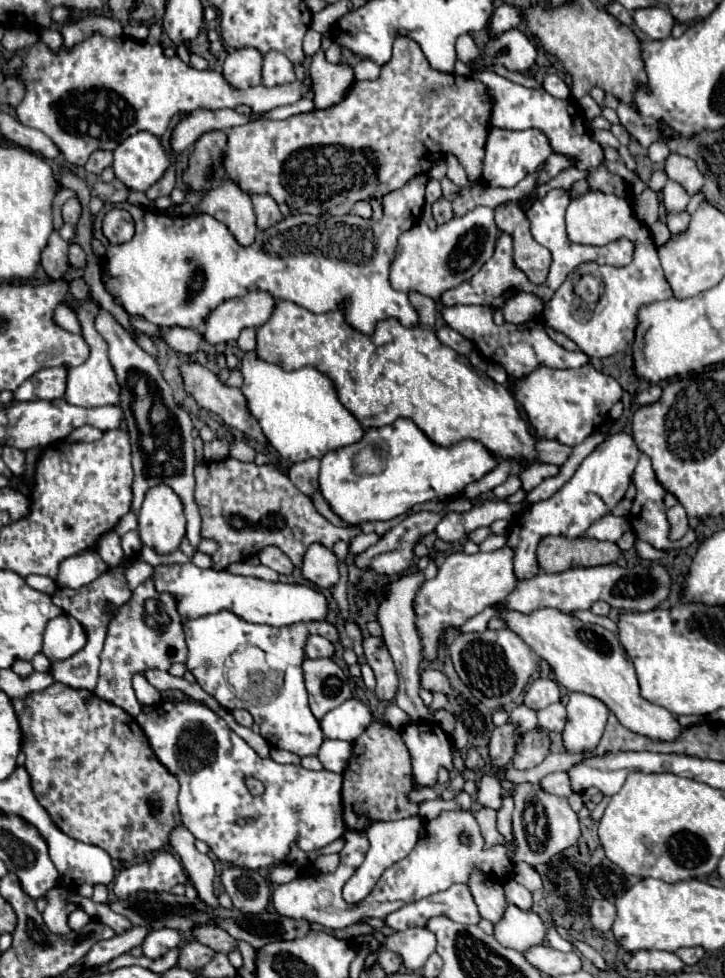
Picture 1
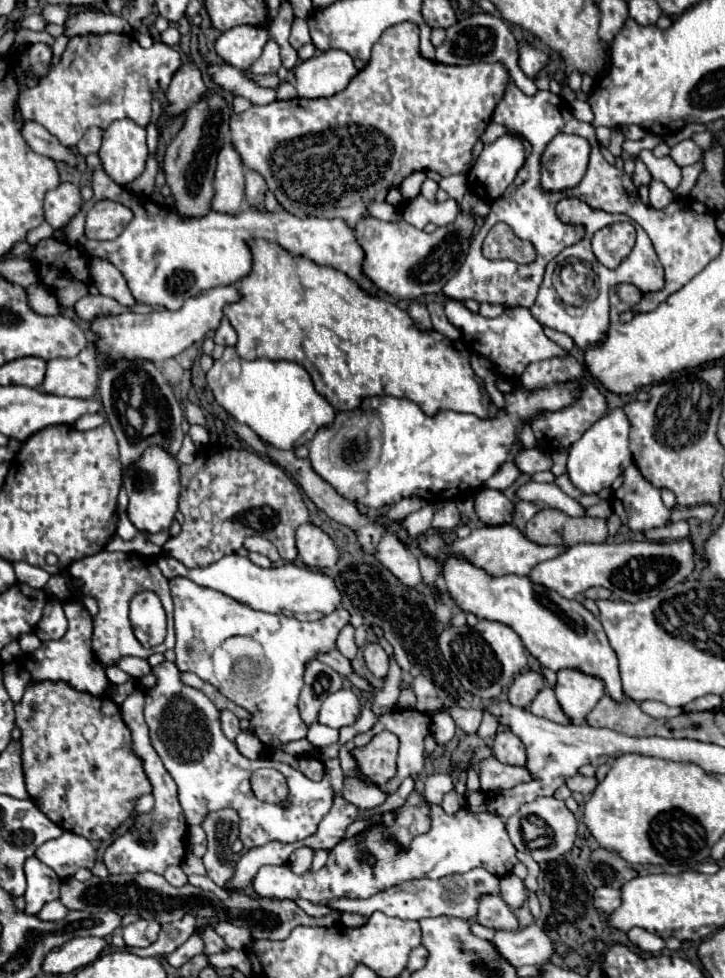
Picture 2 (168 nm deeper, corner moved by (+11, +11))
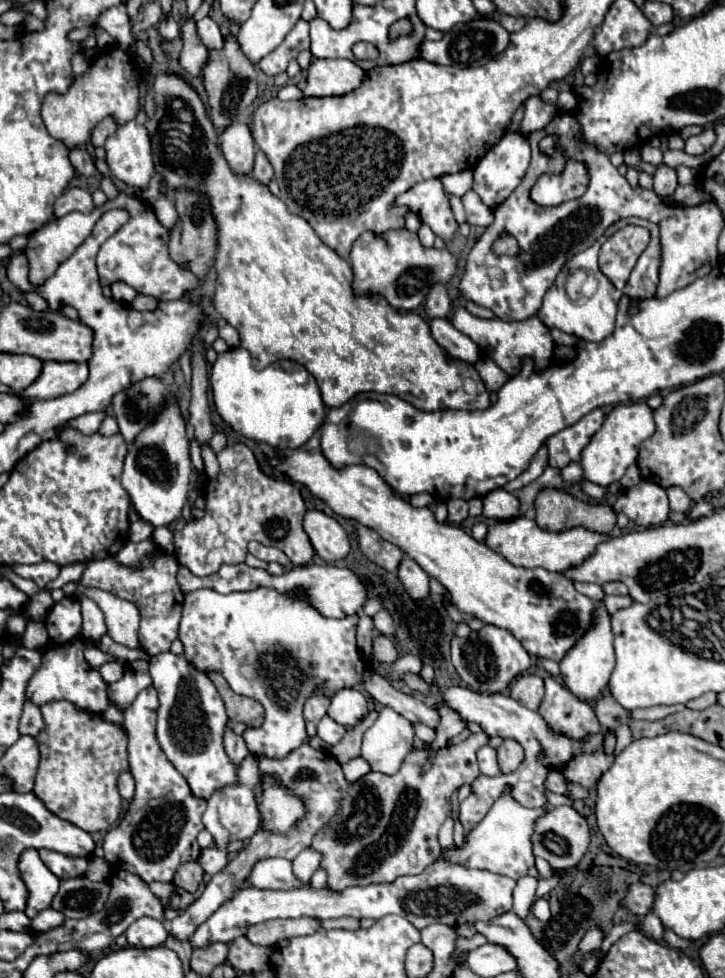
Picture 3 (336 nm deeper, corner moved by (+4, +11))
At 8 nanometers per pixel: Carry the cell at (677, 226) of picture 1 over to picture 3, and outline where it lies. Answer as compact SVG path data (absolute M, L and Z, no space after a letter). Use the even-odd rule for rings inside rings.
M660 165L658 171L654 173L654 193L662 199L666 197L672 197L674 191L676 191L678 183L676 183L676 171L666 167L666 165Z

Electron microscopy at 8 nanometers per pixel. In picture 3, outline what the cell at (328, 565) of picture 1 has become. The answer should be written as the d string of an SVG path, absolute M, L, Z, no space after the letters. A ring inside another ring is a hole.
M308 511L304 517L304 531L310 537L310 543L320 559L346 559L350 551L350 541L346 531L334 517L324 515L322 511Z

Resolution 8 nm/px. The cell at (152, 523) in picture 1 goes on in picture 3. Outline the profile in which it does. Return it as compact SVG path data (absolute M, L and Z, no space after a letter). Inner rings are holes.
M174 401L166 403L166 411L138 435L138 439L128 447L124 461L122 487L128 491L134 509L138 515L154 527L168 527L182 513L182 507L188 501L192 477L192 463L188 453L188 437L184 419Z

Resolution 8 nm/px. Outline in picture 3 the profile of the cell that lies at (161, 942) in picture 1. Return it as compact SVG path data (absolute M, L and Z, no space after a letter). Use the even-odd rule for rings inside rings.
M142 917L134 921L126 931L126 939L132 947L160 947L164 945L166 937L168 933L162 921L152 919L152 917Z

